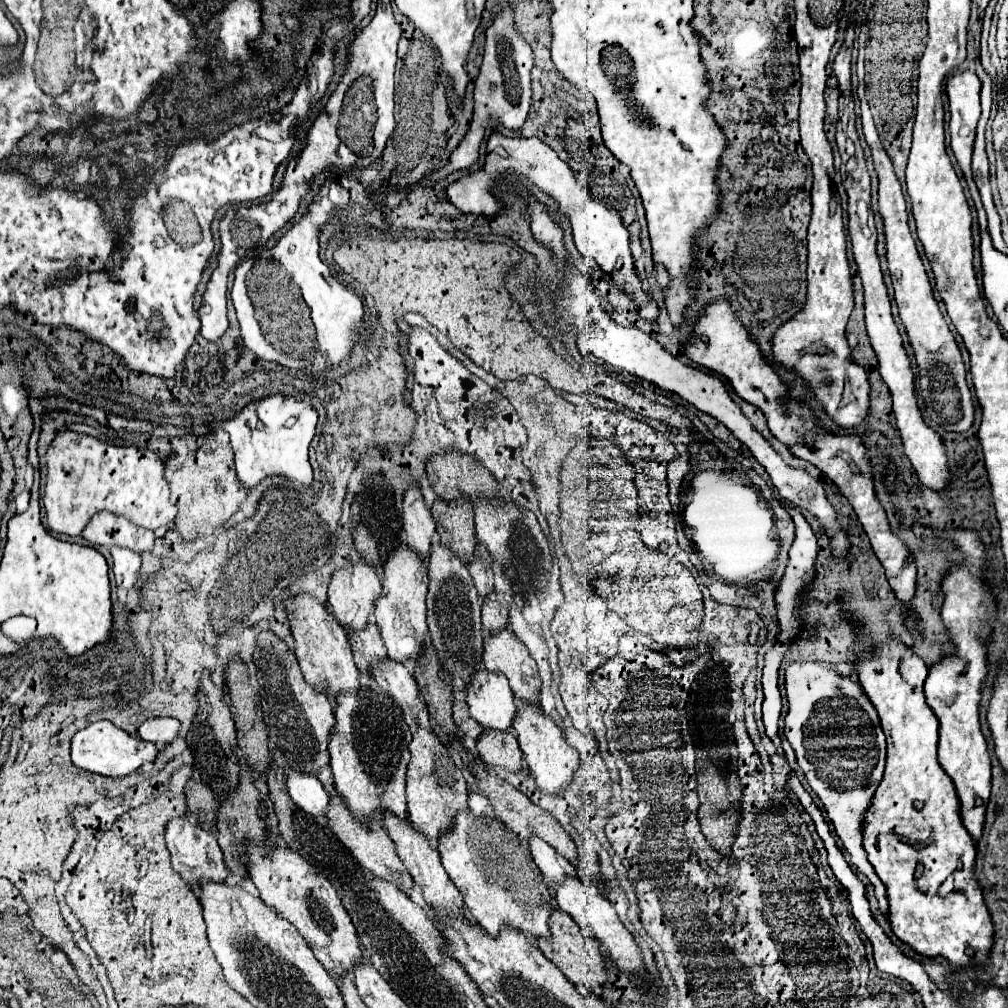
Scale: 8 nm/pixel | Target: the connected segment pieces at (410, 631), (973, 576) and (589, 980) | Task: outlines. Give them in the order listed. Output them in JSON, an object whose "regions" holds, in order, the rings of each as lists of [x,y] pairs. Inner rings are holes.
{"regions":[[[[399,544],[383,566],[383,590],[375,600],[375,622],[381,628],[383,642],[387,646],[387,656],[391,660],[403,662],[409,658],[419,658],[425,644],[425,596],[427,596],[427,566],[407,544]]],[[[915,524],[913,532],[917,536],[943,536],[947,540],[953,540],[955,548],[961,554],[965,554],[965,564],[955,566],[949,572],[949,576],[945,576],[943,580],[945,604],[941,610],[941,618],[943,618],[943,624],[951,632],[957,654],[947,656],[941,664],[929,670],[929,676],[925,680],[925,702],[939,720],[937,760],[941,768],[945,770],[945,774],[955,784],[955,792],[961,804],[961,822],[971,834],[973,842],[977,842],[983,836],[985,808],[987,808],[989,792],[991,792],[991,760],[987,754],[987,742],[979,726],[981,684],[987,674],[987,648],[985,648],[983,636],[987,636],[991,630],[991,622],[995,620],[997,606],[995,606],[991,592],[985,588],[981,580],[981,572],[985,564],[985,550],[975,532],[971,530],[935,532],[921,524]],[[949,696],[955,696],[955,702],[951,706],[945,704]]],[[[563,910],[551,912],[551,938],[537,938],[537,948],[567,976],[569,982],[577,984],[603,984],[607,980],[607,970],[603,968],[603,954],[599,944],[589,936],[581,934],[575,920]]]]}

